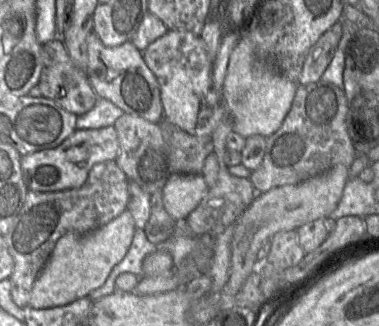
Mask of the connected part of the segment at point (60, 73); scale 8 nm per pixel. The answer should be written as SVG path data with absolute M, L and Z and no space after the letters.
M55 38L41 47L42 70L36 87L43 97L51 99L60 107L77 116L91 110L98 99L85 72L80 70L71 60L67 49L60 38Z

